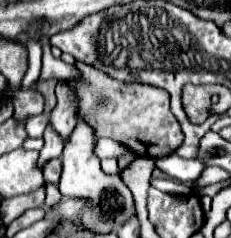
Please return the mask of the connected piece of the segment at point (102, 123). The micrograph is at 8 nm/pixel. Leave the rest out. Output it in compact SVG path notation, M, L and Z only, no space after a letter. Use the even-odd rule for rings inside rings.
M76 62L82 72L82 78L74 82L80 96L80 112L78 120L84 118L96 128L98 138L112 138L120 144L126 144L130 150L140 156L156 158L174 152L182 140L182 128L176 116L170 110L168 92L158 86L142 84L142 82L120 82L98 68L90 68L88 64ZM104 102L104 104L102 104Z

